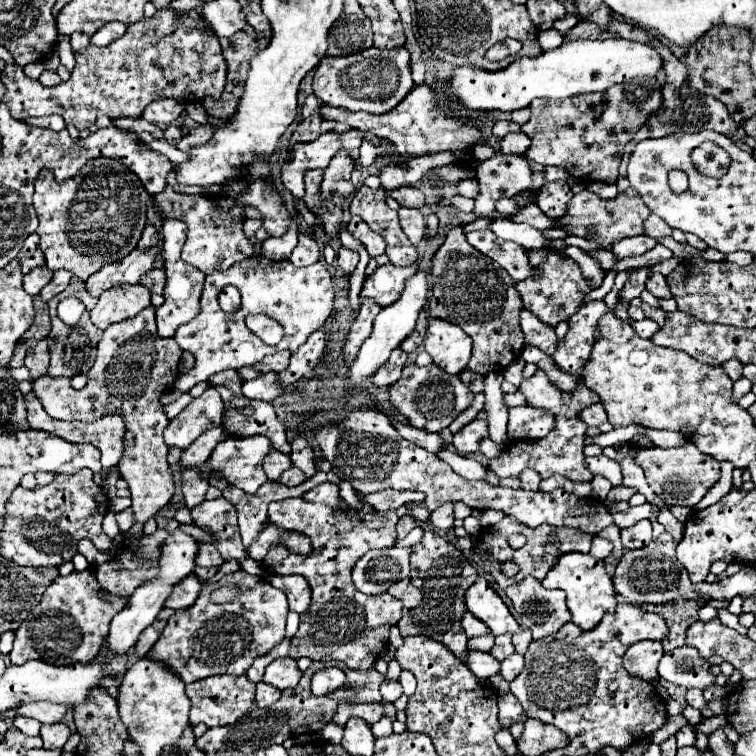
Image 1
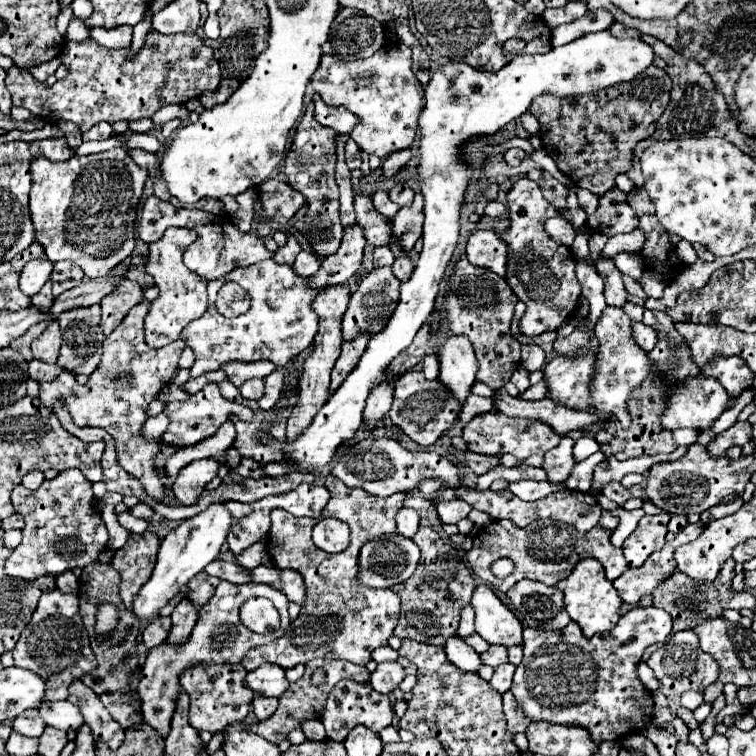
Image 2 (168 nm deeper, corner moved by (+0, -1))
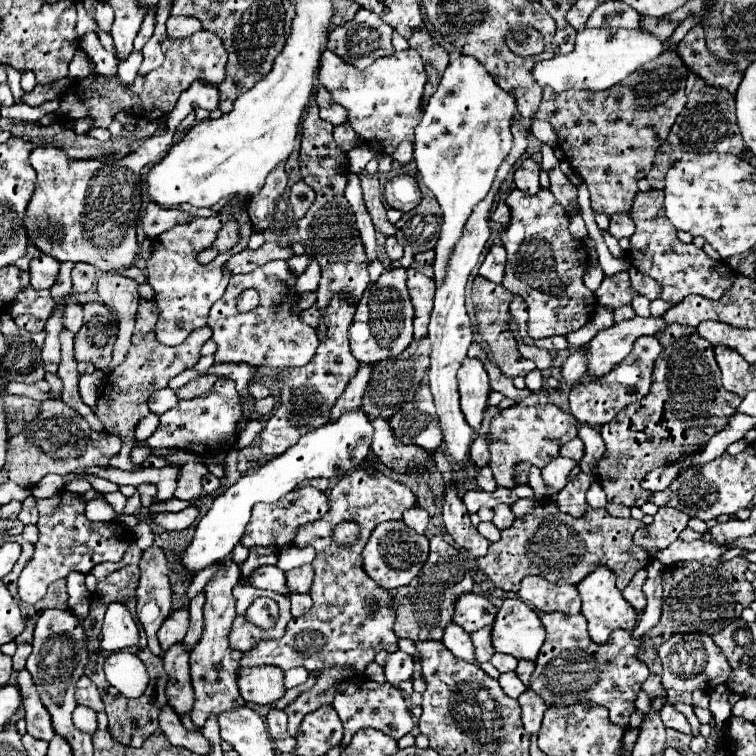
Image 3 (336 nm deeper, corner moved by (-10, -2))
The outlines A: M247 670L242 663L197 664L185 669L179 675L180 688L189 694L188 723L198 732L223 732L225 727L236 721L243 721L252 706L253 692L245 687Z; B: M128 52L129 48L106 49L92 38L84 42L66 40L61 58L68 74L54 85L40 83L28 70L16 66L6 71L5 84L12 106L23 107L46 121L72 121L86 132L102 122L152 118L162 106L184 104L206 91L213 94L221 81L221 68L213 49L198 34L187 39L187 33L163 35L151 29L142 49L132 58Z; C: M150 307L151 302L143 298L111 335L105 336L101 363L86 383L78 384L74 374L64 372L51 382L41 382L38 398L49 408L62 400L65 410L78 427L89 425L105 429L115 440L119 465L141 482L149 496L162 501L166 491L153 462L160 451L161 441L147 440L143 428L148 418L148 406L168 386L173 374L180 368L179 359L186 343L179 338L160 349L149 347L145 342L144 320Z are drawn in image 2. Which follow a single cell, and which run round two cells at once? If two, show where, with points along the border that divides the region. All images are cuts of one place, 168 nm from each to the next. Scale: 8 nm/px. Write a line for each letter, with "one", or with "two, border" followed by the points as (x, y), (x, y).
A: one
B: one
C: one

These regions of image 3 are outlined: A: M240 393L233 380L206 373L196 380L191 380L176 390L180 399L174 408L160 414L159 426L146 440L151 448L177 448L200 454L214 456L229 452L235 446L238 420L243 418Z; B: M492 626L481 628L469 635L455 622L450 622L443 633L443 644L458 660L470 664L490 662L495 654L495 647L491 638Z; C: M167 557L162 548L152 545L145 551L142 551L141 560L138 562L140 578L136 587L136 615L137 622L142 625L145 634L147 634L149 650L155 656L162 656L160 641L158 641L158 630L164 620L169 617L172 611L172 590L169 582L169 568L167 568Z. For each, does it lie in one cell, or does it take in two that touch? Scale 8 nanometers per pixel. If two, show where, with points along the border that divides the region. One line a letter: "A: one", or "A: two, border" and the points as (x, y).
A: two, border (220, 377), (202, 395), (180, 400)
B: two, border (470, 635), (474, 649), (477, 662)
C: one

